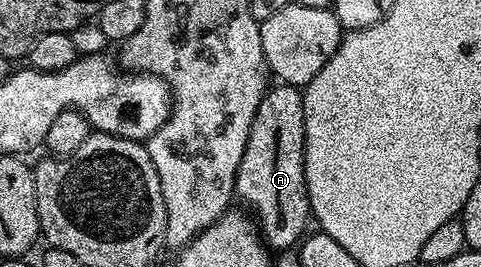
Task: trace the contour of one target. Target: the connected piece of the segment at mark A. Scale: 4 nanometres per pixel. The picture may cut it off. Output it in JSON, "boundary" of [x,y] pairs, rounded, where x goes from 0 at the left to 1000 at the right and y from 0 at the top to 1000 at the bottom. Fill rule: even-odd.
{"boundary":[[[570,318],[555,337],[553,356],[541,378],[541,408],[532,408],[532,438],[524,453],[524,483],[516,498],[516,543],[509,547],[507,588],[501,592],[499,633],[493,637],[493,678],[489,685],[489,727],[511,753],[520,772],[532,779],[530,816],[547,873],[547,899],[568,936],[580,940],[609,929],[634,876],[638,835],[644,835],[644,742],[638,730],[638,678],[632,663],[632,393],[628,390],[628,341],[617,326],[601,318]]]}

